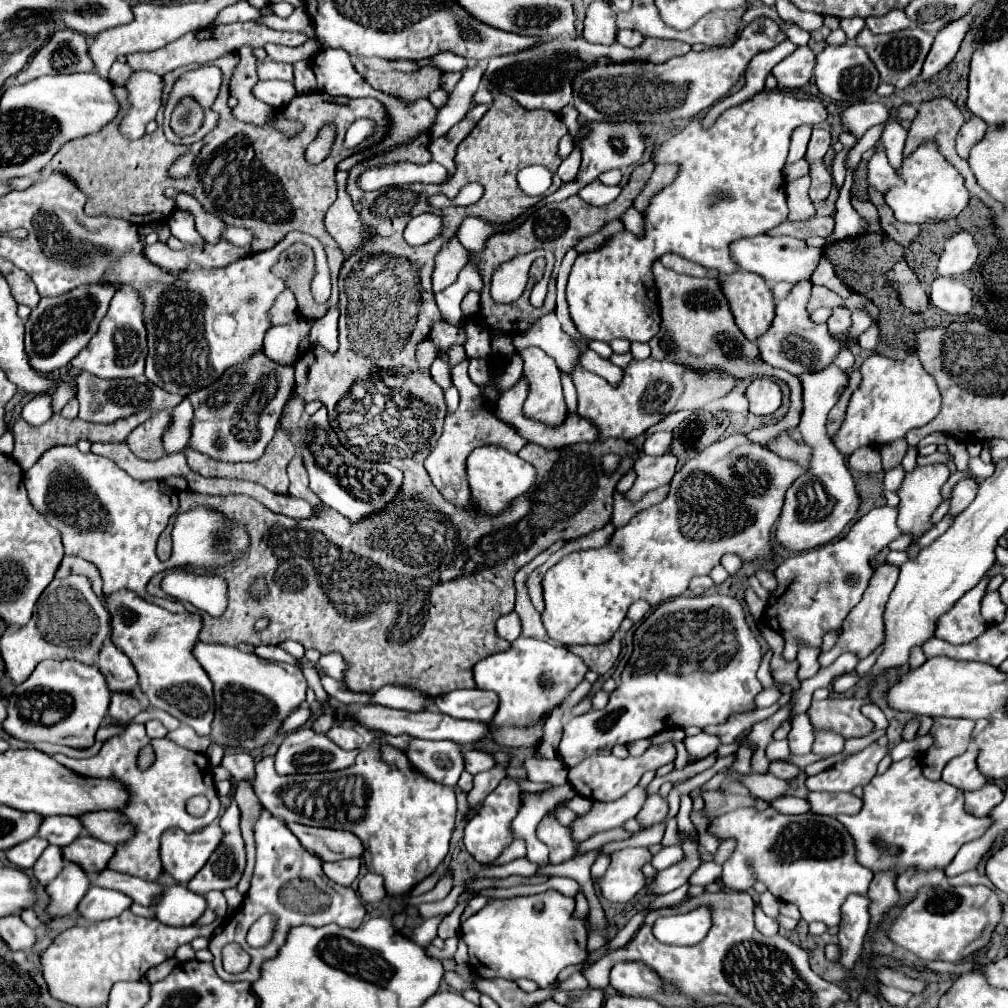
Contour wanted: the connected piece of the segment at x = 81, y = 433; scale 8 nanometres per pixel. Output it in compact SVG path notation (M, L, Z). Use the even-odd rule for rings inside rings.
M144 410L144 412L138 412L134 416L128 416L128 418L122 418L114 424L92 424L92 422L84 422L80 418L76 420L66 420L62 418L60 414L54 414L46 424L42 426L30 426L26 424L22 418L14 424L14 452L12 452L12 458L20 464L22 470L28 470L40 456L42 452L46 452L48 448L52 446L58 446L58 444L76 444L78 440L90 440L90 442L122 442L126 440L126 436L142 422L146 422L150 418L150 410Z

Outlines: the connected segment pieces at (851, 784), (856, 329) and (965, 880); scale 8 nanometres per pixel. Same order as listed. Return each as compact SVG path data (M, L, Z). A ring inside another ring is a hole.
M872 742L868 748L844 758L832 768L806 778L806 788L814 792L852 792L856 786L866 786L874 774L878 762L886 756L888 748Z
M855 310L851 315L851 323L850 330L848 330L848 338L856 344L856 342L858 342L858 336L860 336L868 326L872 326L872 320L868 318L866 312Z
M976 870L972 872L966 872L966 874L958 874L954 878L948 878L948 884L950 886L962 886L962 884L984 884L988 888L992 888L992 882L988 880L986 874L978 874Z

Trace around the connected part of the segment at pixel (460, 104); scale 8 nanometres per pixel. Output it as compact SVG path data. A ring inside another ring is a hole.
M478 64L470 66L462 72L462 80L456 84L456 88L452 90L448 102L438 110L436 122L430 126L428 134L432 138L444 136L454 124L458 124L462 120L472 106L476 106L474 94L478 90L482 74L484 74L484 70Z

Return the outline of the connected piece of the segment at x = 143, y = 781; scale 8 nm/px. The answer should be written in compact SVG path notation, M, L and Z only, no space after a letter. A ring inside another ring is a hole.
M106 718L106 720L112 726L120 726L122 732L104 740L104 744L96 756L86 758L86 760L74 760L74 758L68 758L64 754L54 754L54 760L60 762L62 766L70 768L72 772L82 774L82 776L118 778L124 782L124 786L128 790L132 790L130 804L122 812L136 826L136 836L128 844L116 846L116 854L110 860L108 868L116 870L116 872L130 874L130 876L138 876L138 878L148 880L148 882L156 882L156 878L162 874L160 836L164 834L164 830L180 828L184 832L196 832L196 830L202 830L204 826L208 826L220 814L220 800L218 800L218 792L214 786L212 766L210 766L206 754L186 750L186 748L178 746L176 742L172 742L170 738L150 740L146 736L144 724L136 724L136 722L116 724L116 720L112 720L112 718ZM146 744L154 746L156 762L148 770L138 770L138 766L136 766L138 750L144 748ZM196 794L204 794L210 800L210 808L202 818L194 818L186 812L186 800L196 796Z

